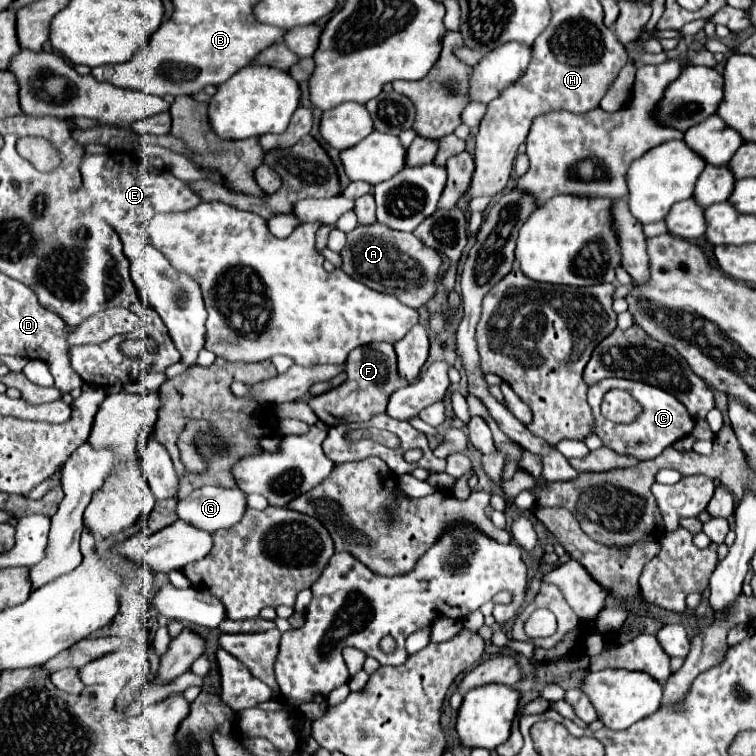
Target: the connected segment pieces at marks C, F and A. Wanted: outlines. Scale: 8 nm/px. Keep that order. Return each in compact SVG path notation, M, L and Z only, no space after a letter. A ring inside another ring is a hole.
M603 379L595 385L589 387L587 391L587 403L593 409L593 417L595 417L595 435L603 441L603 447L613 449L619 455L631 455L637 457L639 461L647 461L657 457L665 447L673 445L675 441L687 437L695 425L695 419L689 415L689 411L683 407L683 403L679 403L673 395L667 395L665 391L651 387L647 383L639 383L639 381L627 381L627 379ZM609 389L625 389L633 395L633 399L641 405L641 413L637 415L637 419L633 423L627 425L609 425L607 419L601 415L601 401L603 395Z
M369 343L369 345L357 347L355 351L349 353L345 371L347 371L347 381L343 385L309 399L311 409L323 421L325 421L325 415L333 415L333 417L345 419L349 423L369 421L371 417L385 413L387 395L391 395L391 391L397 391L399 387L407 385L407 381L397 375L395 351L393 351L393 345L389 345L389 343Z
M383 223L373 225L359 225L347 233L347 245L341 251L343 257L343 271L361 281L369 289L393 293L399 297L401 303L417 309L425 305L435 289L439 287L441 279L441 257L435 249L423 245L413 233L393 231Z

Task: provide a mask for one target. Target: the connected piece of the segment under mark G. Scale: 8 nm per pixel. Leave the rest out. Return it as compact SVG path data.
M199 487L177 503L177 517L203 531L217 531L235 525L247 509L245 493L223 487Z

